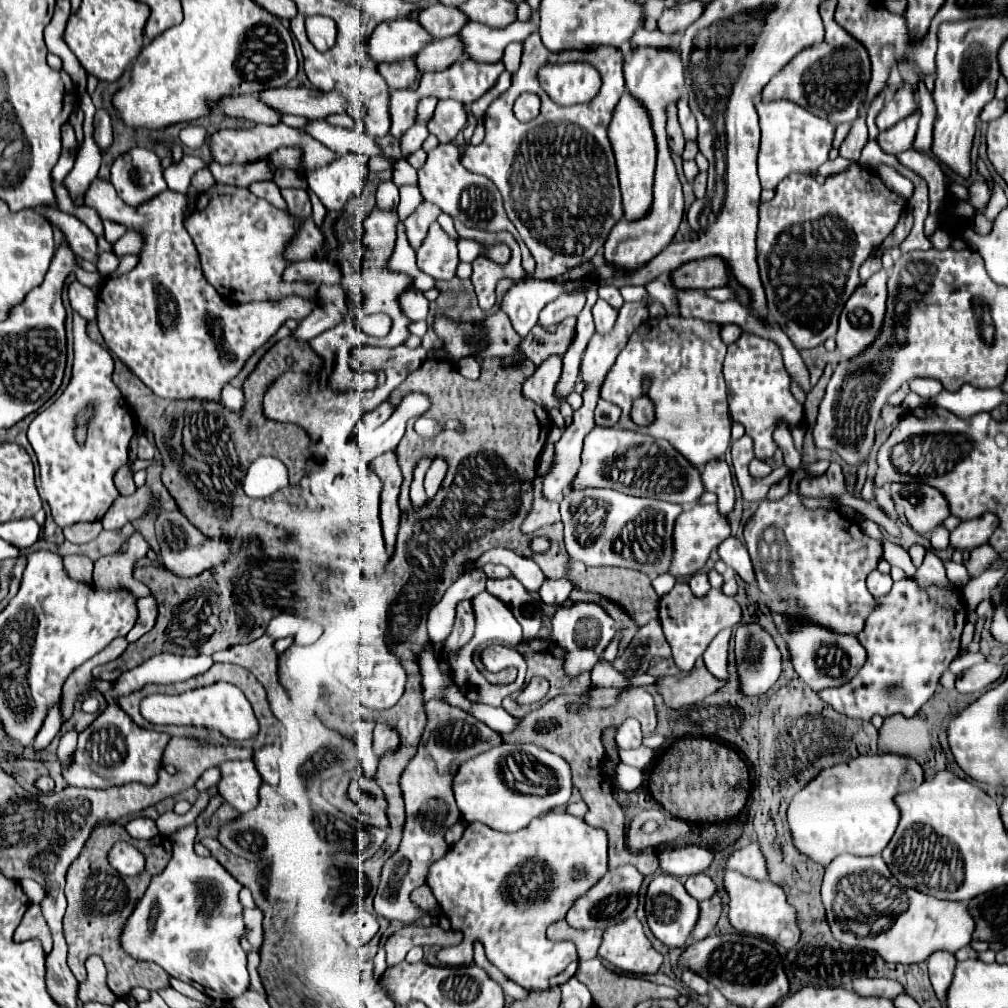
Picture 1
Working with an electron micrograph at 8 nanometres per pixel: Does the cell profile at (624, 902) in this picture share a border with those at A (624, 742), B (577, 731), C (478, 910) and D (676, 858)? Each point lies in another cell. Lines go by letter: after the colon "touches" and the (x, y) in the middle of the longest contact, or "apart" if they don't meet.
A: apart
B: touches (632, 865)
C: touches (584, 894)
D: apart

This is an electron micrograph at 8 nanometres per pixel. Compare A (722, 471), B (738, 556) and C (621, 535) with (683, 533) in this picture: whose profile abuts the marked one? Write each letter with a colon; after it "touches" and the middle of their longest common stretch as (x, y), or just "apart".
A: touches (719, 511)
B: touches (722, 541)
C: touches (673, 540)

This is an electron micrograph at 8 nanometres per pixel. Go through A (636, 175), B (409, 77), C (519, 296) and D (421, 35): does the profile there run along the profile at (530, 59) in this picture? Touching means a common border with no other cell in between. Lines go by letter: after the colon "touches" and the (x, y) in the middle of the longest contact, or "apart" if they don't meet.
A: touches (608, 126)
B: apart
C: touches (546, 278)
D: apart

